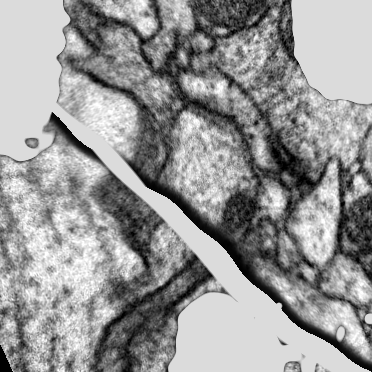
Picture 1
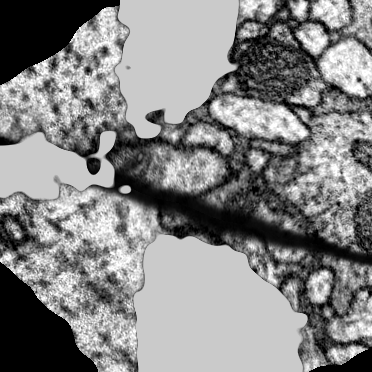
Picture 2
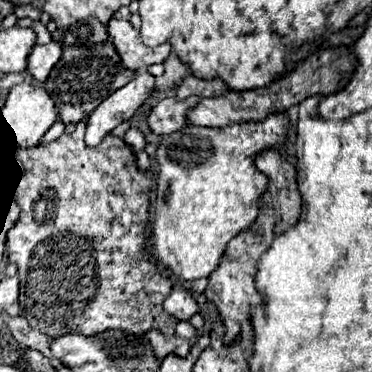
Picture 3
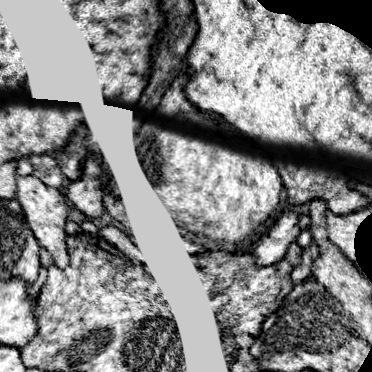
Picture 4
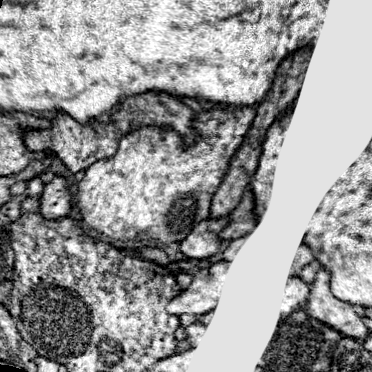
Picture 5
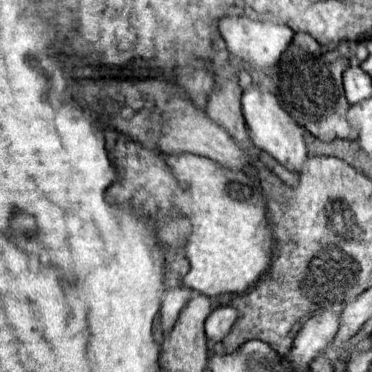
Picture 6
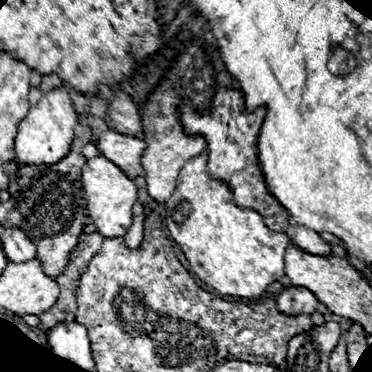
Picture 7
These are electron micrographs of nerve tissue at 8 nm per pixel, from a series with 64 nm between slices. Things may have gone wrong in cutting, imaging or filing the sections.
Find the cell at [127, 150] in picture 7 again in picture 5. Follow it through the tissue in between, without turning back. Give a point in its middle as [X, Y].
[201, 242]

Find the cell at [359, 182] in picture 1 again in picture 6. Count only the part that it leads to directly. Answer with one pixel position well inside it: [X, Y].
[313, 93]

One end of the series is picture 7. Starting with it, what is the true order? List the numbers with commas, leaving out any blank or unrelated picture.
7, 6, 2, 3, 5, 4, 1

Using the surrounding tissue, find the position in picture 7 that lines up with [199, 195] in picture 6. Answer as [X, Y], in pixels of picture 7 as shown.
[211, 187]

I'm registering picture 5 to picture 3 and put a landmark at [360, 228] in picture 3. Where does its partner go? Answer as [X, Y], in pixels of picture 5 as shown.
[131, 33]

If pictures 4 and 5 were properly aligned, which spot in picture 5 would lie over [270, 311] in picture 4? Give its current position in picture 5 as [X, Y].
[16, 248]

